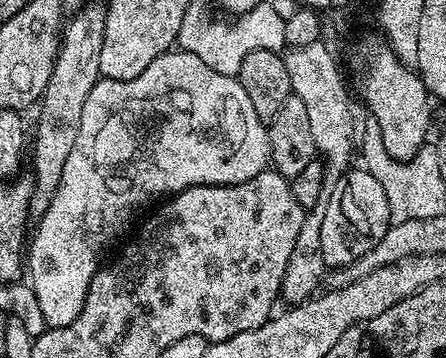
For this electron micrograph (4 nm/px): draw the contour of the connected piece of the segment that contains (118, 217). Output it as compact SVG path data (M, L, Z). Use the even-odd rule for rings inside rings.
M169 51L158 55L142 75L138 75L129 81L119 81L105 77L97 81L96 86L90 91L86 103L82 110L82 123L78 126L78 139L74 142L74 147L70 150L70 156L66 159L66 167L62 167L62 179L58 183L58 191L54 191L54 199L50 207L38 219L37 227L30 237L30 244L26 249L26 273L30 278L30 284L37 296L39 306L42 307L42 314L47 328L61 329L78 319L82 311L82 303L86 303L86 291L96 274L96 270L101 268L102 260L100 256L104 253L104 248L127 227L132 221L132 216L139 211L143 205L148 205L151 201L159 202L169 195L181 193L191 185L237 185L246 183L246 179L254 179L264 169L269 168L272 159L272 148L268 138L268 125L262 119L258 119L258 111L254 111L250 98L246 96L246 91L242 83L230 74L219 74L213 67L208 67L202 59L194 54L183 51Z

